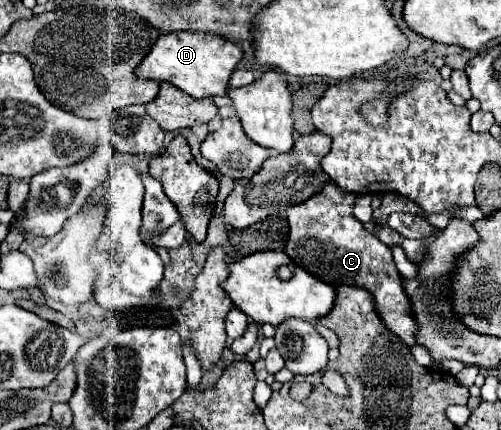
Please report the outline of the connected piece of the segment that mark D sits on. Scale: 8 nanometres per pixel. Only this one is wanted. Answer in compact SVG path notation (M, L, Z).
M170 31L170 33L162 33L156 39L156 45L152 45L150 53L136 67L136 77L168 81L168 83L176 85L178 89L184 89L184 93L188 93L192 97L204 99L204 97L214 97L214 95L226 93L228 79L240 59L242 59L242 49L238 45L222 39L220 35Z

